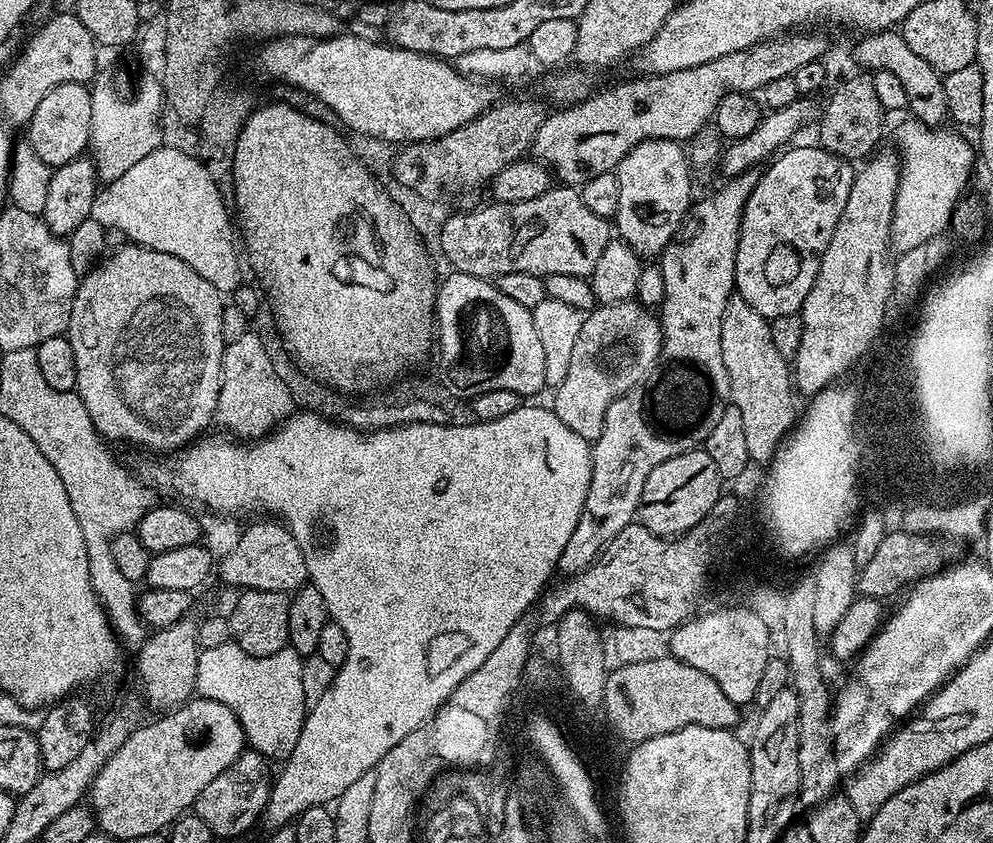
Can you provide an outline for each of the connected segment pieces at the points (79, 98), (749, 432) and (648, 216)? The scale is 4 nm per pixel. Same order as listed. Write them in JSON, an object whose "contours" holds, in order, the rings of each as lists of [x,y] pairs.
{"contours":[[[[66,82],[62,86],[54,86],[54,90],[38,102],[38,110],[34,110],[28,119],[26,139],[34,148],[34,153],[50,169],[61,168],[66,162],[76,160],[89,151],[90,98],[89,85]]],[[[739,294],[733,295],[729,300],[726,314],[722,318],[722,362],[726,362],[726,374],[730,374],[730,390],[728,391],[730,403],[738,406],[742,414],[748,459],[753,465],[767,465],[777,450],[782,447],[785,437],[792,431],[798,420],[794,376],[790,371],[789,361],[784,360],[782,354],[778,354],[777,348],[774,347],[772,326],[769,320],[762,314],[758,314],[758,310],[751,308]]],[[[643,140],[638,142],[638,146],[634,146],[626,154],[626,158],[622,158],[622,162],[614,170],[618,178],[618,210],[614,217],[614,228],[618,233],[619,239],[623,240],[625,244],[629,244],[635,250],[637,256],[641,258],[647,258],[647,256],[652,256],[652,258],[659,257],[667,244],[674,238],[674,234],[680,229],[680,224],[683,222],[684,217],[687,216],[688,209],[694,200],[694,195],[692,196],[692,176],[688,173],[688,168],[690,169],[690,156],[683,143],[675,140]]]]}

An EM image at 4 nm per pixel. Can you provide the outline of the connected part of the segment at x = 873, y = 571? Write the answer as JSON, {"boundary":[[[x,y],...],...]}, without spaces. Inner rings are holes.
{"boundary":[[[899,530],[889,531],[888,536],[882,538],[878,550],[874,550],[874,558],[870,558],[870,562],[859,569],[856,578],[859,595],[885,598],[884,596],[894,595],[899,588],[907,589],[925,580],[927,576],[935,576],[944,571],[949,560],[948,548],[943,543],[947,544],[943,539],[933,538],[928,534],[915,536]]]}

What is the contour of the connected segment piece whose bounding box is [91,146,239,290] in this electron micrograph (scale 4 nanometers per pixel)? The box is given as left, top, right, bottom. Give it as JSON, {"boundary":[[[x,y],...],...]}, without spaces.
{"boundary":[[[161,146],[139,159],[126,174],[105,183],[97,191],[91,219],[98,221],[106,230],[117,228],[125,236],[125,241],[182,258],[182,262],[186,262],[190,270],[198,270],[198,274],[202,274],[202,278],[206,278],[210,286],[221,290],[233,290],[237,287],[235,281],[236,275],[239,274],[239,268],[234,268],[237,262],[224,260],[229,257],[222,254],[228,254],[228,251],[216,248],[220,244],[230,244],[228,224],[225,224],[225,215],[229,211],[230,208],[222,204],[214,179],[207,172],[200,156],[192,152],[183,152],[180,148]]]}

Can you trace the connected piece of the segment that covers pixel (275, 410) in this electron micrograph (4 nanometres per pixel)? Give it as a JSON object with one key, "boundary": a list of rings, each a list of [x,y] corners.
{"boundary":[[[244,346],[225,347],[215,419],[221,420],[233,432],[229,432],[233,437],[255,442],[293,415],[294,397],[286,382],[278,378],[273,353],[267,352],[263,346],[240,347]]]}

